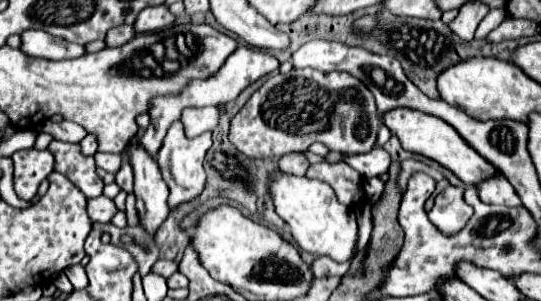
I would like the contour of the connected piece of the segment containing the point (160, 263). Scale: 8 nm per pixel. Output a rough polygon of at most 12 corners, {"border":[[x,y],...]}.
{"border":[[158,259],[152,273],[168,279],[176,273],[178,263]]}

